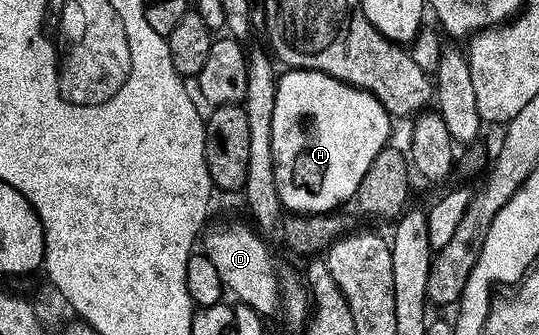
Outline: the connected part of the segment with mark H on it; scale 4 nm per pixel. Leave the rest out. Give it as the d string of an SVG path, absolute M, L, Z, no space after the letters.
M288 70L278 78L275 116L272 124L272 154L277 193L292 214L332 214L356 198L359 186L375 159L390 146L393 118L377 97L363 89L343 84L322 72Z

